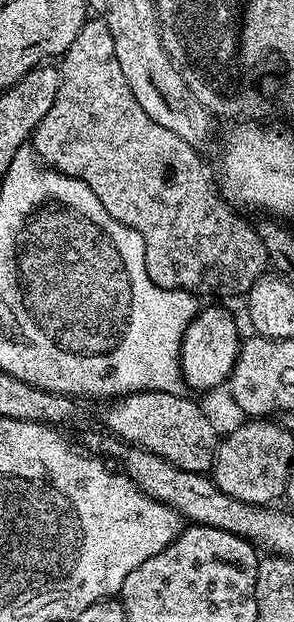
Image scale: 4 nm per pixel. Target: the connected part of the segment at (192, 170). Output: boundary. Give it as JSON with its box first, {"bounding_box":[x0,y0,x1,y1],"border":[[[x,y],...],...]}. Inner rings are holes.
{"bounding_box":[31,17,270,297],"border":[[[96,17],[87,19],[79,30],[79,35],[75,37],[75,41],[66,49],[60,60],[59,70],[61,84],[59,93],[55,97],[55,105],[51,105],[47,117],[43,117],[43,121],[39,121],[39,125],[33,130],[31,147],[39,156],[40,162],[46,168],[62,171],[64,175],[70,175],[86,183],[95,193],[95,197],[99,197],[99,201],[103,201],[103,209],[107,209],[107,213],[111,213],[111,217],[115,217],[115,221],[135,229],[135,233],[139,233],[143,237],[146,248],[151,252],[151,271],[158,280],[167,281],[168,286],[174,289],[191,291],[198,297],[204,297],[204,295],[248,296],[251,285],[255,285],[255,281],[260,275],[266,274],[267,268],[270,266],[269,254],[259,237],[256,226],[252,222],[249,224],[247,220],[240,219],[237,216],[240,214],[224,198],[219,197],[214,184],[213,187],[209,184],[209,175],[205,172],[200,157],[197,156],[198,148],[194,144],[183,141],[183,137],[171,133],[171,129],[163,129],[163,125],[155,125],[155,121],[151,121],[151,117],[147,117],[147,113],[143,113],[143,109],[139,109],[139,101],[135,101],[135,93],[131,93],[131,85],[127,85],[127,77],[123,77],[123,69],[119,69],[119,57],[115,57],[115,41],[111,37],[111,29],[107,29],[105,22]]]}

